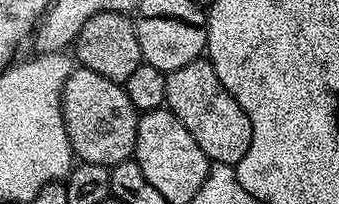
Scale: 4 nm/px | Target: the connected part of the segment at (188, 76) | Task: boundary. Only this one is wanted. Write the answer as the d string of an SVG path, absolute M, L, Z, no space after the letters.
M205 57L197 58L192 64L184 64L184 68L176 68L171 74L166 75L166 106L192 132L192 140L200 144L200 148L206 153L211 163L222 162L226 166L237 167L240 160L244 160L244 152L252 144L252 124L236 104L236 100L226 91L224 84L220 84L220 76L216 76L216 68Z

